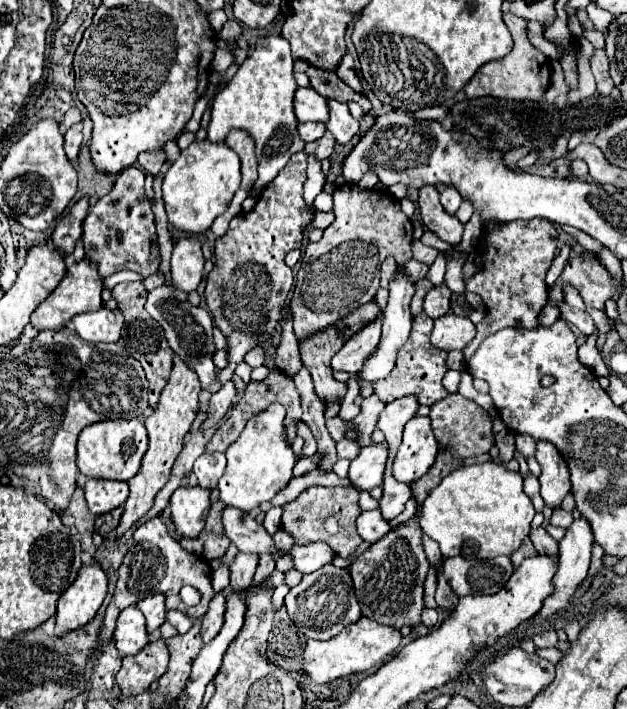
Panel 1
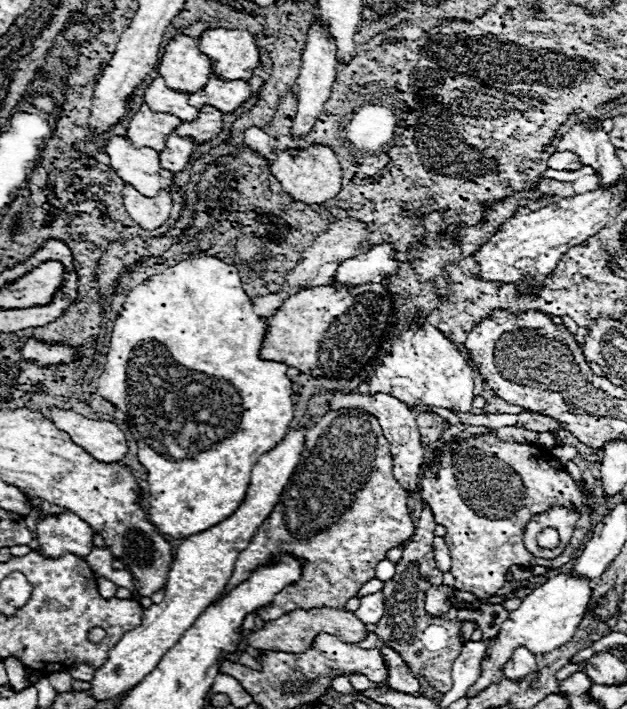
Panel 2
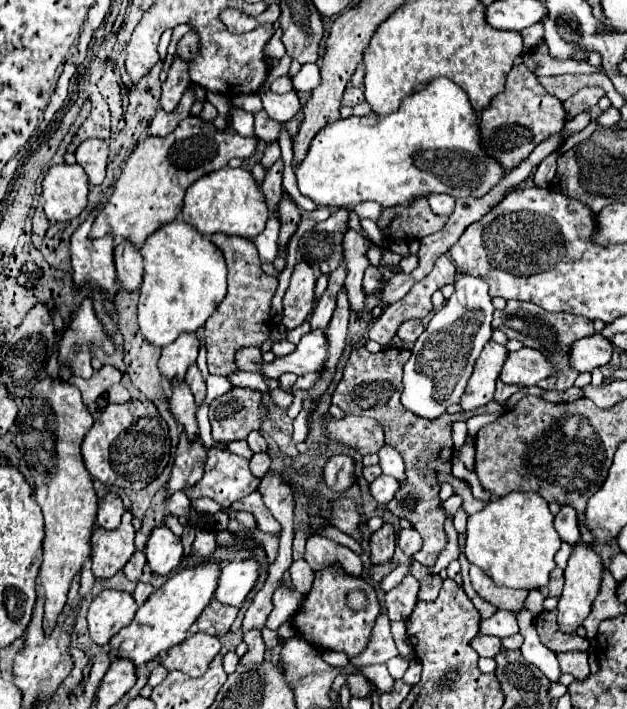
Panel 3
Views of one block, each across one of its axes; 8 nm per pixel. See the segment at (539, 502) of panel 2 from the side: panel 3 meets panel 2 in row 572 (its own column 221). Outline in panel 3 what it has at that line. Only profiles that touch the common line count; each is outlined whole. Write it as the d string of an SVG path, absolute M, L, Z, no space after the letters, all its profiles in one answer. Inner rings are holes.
M208 450L204 476L194 488L186 492L190 498L212 498L220 506L230 506L232 502L252 494L260 486L260 478L252 476L248 460L232 452Z

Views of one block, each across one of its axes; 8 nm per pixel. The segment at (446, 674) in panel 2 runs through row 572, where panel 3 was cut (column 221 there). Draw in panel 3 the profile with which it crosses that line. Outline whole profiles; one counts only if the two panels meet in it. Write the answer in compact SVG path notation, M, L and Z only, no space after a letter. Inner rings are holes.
M232 388L210 404L212 438L216 442L246 440L252 430L262 428L266 408L260 404L262 392L250 388Z

